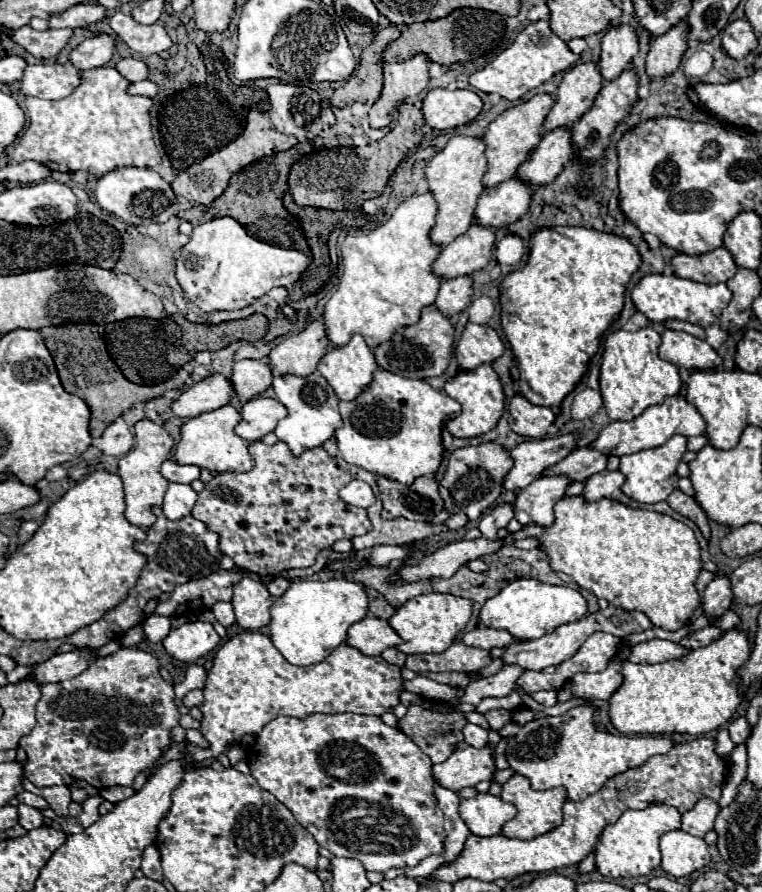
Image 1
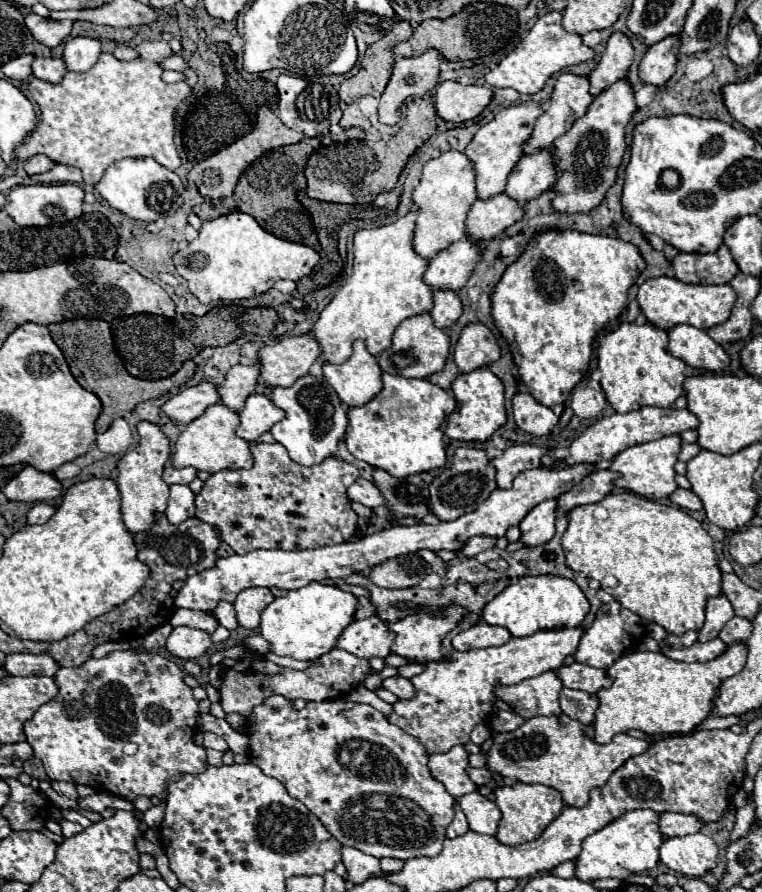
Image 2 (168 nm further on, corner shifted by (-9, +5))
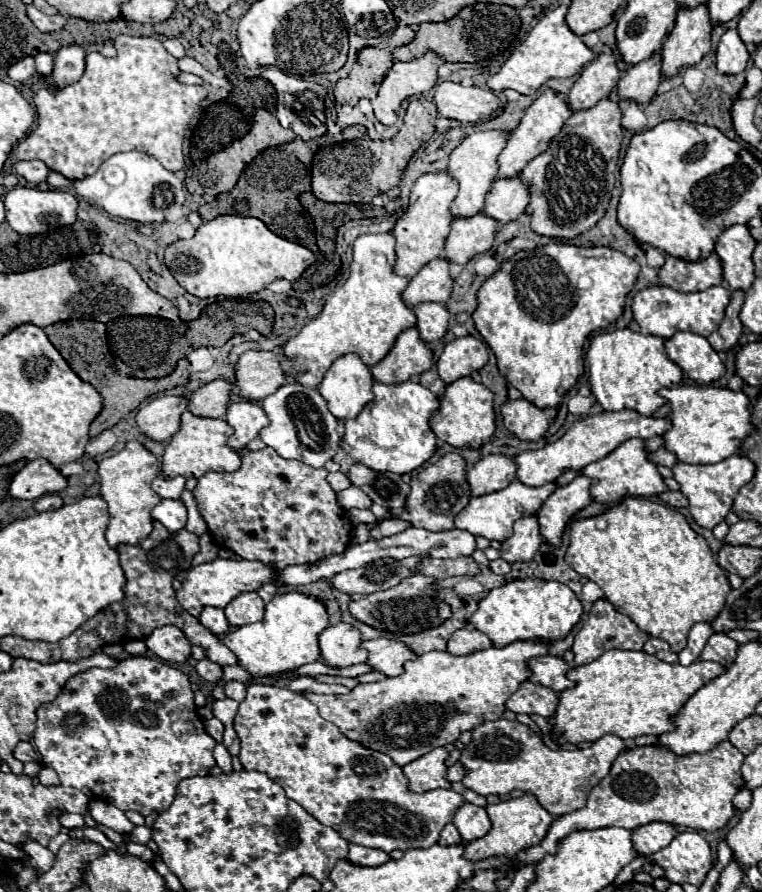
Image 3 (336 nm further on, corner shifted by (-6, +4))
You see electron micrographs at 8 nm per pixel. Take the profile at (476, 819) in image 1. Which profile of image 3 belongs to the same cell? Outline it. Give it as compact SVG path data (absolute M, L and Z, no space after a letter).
M465 803L453 819L453 825L459 829L463 841L475 841L479 837L485 837L491 829L491 821L487 817L487 811L483 807Z

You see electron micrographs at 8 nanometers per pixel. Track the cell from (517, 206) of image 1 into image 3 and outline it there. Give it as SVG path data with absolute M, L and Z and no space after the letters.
M477 213L475 217L467 219L455 219L451 233L445 239L445 259L449 263L465 265L475 255L489 251L497 225L499 223L485 213Z

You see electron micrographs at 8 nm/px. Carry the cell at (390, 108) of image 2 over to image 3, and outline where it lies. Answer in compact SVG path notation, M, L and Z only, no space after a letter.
M429 51L421 59L393 63L381 83L377 99L373 101L375 117L383 125L393 125L397 121L397 109L403 99L417 93L425 93L437 83L439 61L439 55Z

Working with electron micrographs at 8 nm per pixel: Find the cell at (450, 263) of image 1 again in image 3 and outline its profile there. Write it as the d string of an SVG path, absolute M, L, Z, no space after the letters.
M439 257L425 265L413 279L409 279L405 293L401 293L401 299L409 307L415 307L425 301L445 303L451 295L451 285L453 279L449 277L449 263Z

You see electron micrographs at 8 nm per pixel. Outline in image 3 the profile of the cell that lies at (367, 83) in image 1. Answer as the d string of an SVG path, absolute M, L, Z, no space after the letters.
M401 23L395 29L393 37L385 39L383 43L379 43L375 47L365 47L357 55L357 61L355 61L351 73L345 79L337 81L335 91L333 91L335 101L355 105L357 99L361 99L361 97L375 99L383 77L387 75L387 71L393 65L393 55L391 55L393 49L411 43L413 37L415 37L413 29Z

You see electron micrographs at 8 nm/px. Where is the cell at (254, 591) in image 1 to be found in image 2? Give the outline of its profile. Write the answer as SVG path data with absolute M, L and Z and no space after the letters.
M246 588L246 590L242 590L234 602L238 622L248 630L258 628L260 614L272 600L274 600L274 594L270 592L270 588Z

